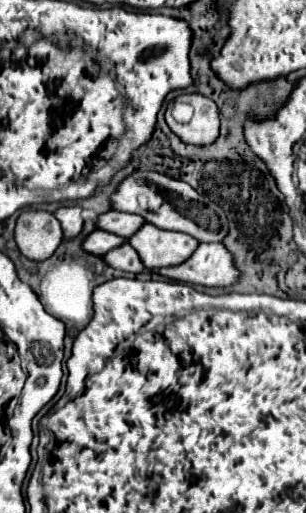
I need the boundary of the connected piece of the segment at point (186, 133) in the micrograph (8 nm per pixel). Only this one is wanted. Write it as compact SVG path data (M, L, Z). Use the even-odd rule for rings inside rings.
M181 95L179 97L183 103L189 103L195 107L195 115L189 123L179 123L173 119L171 111L165 113L167 125L171 131L187 145L195 147L207 147L213 145L219 137L219 111L217 105L203 97L203 95Z

